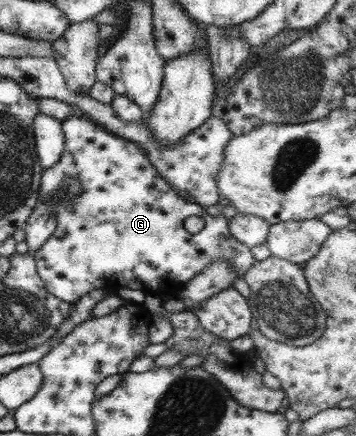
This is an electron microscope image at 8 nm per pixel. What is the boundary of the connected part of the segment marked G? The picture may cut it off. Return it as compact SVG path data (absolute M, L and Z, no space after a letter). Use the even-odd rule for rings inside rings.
M81 114L69 115L67 119L61 121L61 129L64 137L63 149L59 159L46 170L41 173L41 179L39 179L38 189L38 203L42 203L45 206L46 214L55 220L56 226L54 232L49 236L49 239L45 240L45 243L38 247L37 251L33 251L32 256L35 260L36 272L41 278L47 293L65 303L74 303L82 295L85 295L91 290L108 290L116 291L118 288L135 289L135 291L142 291L144 295L155 295L158 297L169 296L174 297L179 291L184 288L184 285L194 276L199 275L210 263L216 261L216 259L222 259L226 263L230 263L232 267L232 273L238 278L254 264L254 257L250 252L250 248L242 243L239 243L236 239L233 239L229 235L227 227L228 219L221 215L219 212L212 212L204 209L199 204L190 203L185 201L184 198L177 195L177 192L172 188L165 179L161 179L161 175L157 175L155 168L149 163L146 155L142 150L134 144L132 141L124 140L111 132L108 132L103 127L98 128L97 124ZM191 215L197 215L204 221L203 228L195 233L190 234L186 232L182 226L183 220Z

